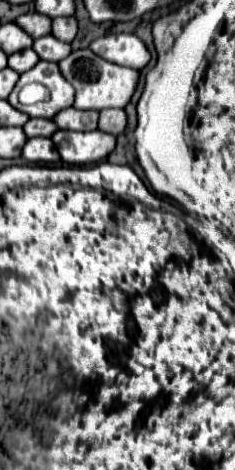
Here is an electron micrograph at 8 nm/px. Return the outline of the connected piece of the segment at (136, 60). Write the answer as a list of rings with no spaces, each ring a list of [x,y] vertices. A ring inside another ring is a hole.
[[[108,34],[90,44],[90,50],[110,62],[142,70],[150,62],[150,52],[134,34]]]

